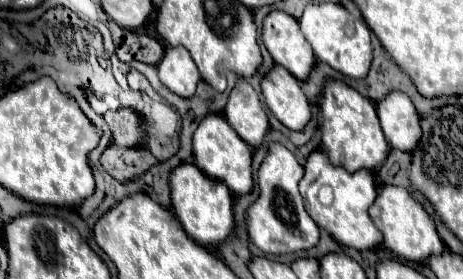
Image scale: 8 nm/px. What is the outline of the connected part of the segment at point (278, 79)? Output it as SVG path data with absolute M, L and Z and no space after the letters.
M275 64L261 80L261 92L273 116L291 130L303 130L311 118L309 102L299 80L283 66Z

